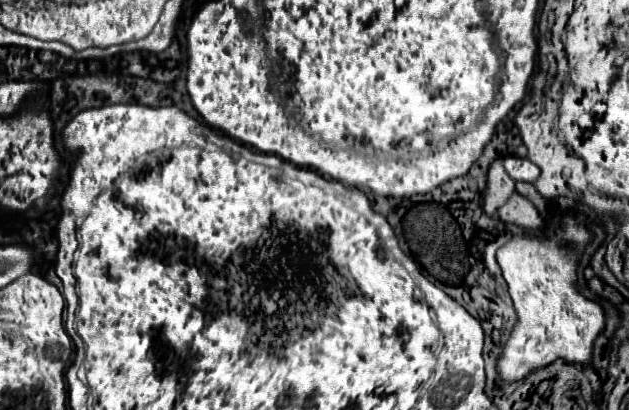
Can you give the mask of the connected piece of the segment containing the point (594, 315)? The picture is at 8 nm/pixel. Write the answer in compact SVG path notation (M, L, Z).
M565 214L557 232L543 236L515 234L497 250L497 264L503 272L517 314L509 340L503 344L497 358L499 382L519 382L555 360L579 366L587 366L591 362L593 342L605 328L605 312L601 304L587 300L577 290L577 266L591 238L591 230Z

